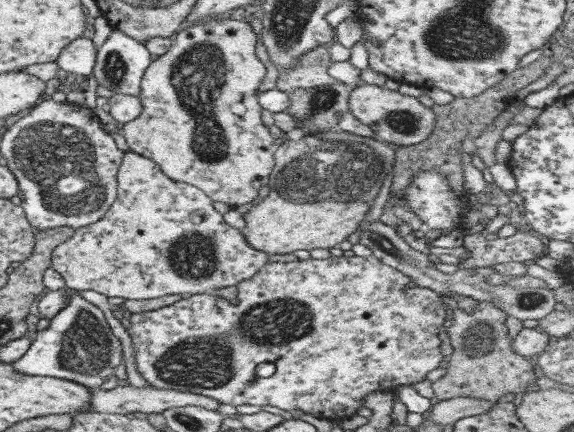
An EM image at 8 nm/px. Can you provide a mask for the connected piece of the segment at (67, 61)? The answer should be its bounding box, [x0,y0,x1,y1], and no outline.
[55,36,97,76]

